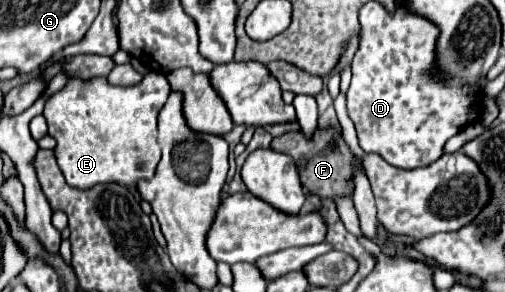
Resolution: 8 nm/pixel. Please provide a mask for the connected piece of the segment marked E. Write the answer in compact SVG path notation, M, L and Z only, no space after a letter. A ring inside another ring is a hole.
M149 72L135 86L111 86L105 78L93 78L89 82L69 80L63 90L55 92L45 104L45 120L49 134L57 140L55 158L69 186L89 190L97 184L121 184L125 188L137 188L139 180L147 180L155 174L161 158L157 146L157 114L169 98L169 82L161 72Z

